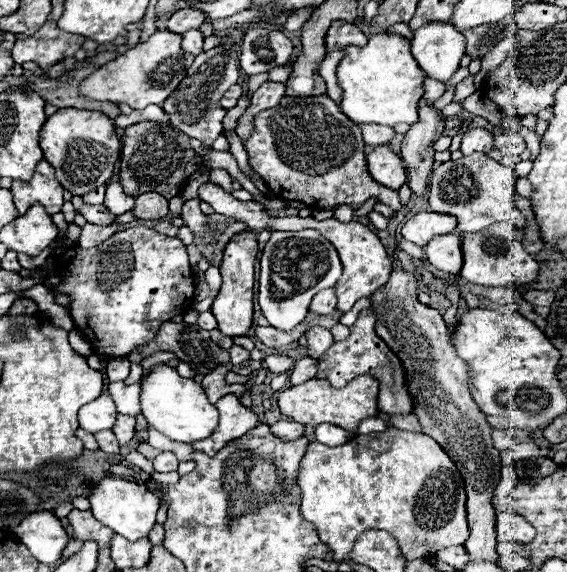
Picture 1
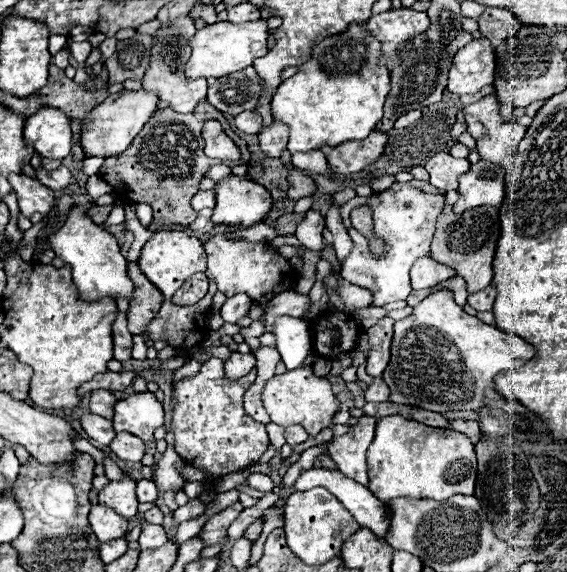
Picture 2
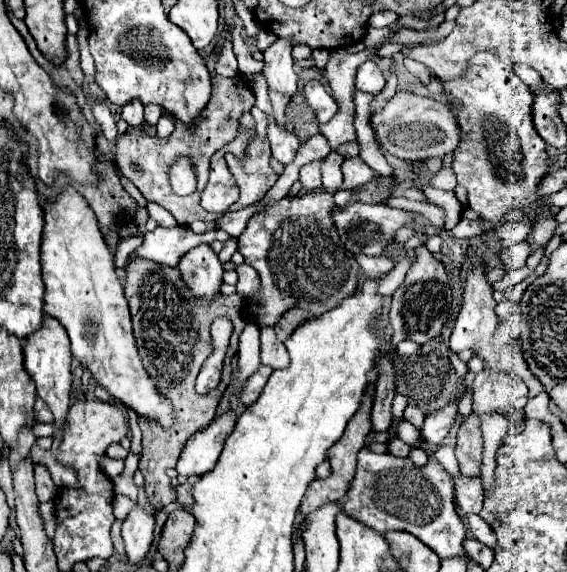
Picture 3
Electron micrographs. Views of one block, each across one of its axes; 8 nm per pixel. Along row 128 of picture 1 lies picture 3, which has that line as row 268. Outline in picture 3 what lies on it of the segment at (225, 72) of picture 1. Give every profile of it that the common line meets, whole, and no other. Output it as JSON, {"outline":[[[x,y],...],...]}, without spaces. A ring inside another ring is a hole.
{"outline":[[[200,244],[188,252],[178,264],[184,282],[196,292],[196,296],[210,300],[222,286],[222,264],[208,244]]]}

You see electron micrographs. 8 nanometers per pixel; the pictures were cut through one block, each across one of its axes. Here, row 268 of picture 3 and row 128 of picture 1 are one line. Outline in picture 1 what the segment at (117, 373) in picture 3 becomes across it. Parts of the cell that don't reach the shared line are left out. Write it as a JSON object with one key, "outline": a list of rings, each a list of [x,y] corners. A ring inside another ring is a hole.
{"outline":[[[60,108],[44,122],[40,132],[40,148],[44,152],[44,160],[56,168],[58,182],[72,194],[84,196],[112,178],[112,170],[120,154],[120,140],[116,136],[114,120],[106,114]]]}

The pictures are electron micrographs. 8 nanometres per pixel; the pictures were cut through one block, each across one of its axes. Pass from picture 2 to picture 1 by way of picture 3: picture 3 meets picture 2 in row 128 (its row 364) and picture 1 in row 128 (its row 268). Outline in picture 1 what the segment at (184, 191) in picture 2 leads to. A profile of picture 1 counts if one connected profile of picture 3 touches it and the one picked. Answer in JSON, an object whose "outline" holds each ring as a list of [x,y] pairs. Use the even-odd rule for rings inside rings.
{"outline":[[[144,120],[140,124],[128,126],[122,138],[122,158],[120,158],[120,184],[124,192],[132,198],[146,192],[158,192],[168,200],[178,196],[190,180],[184,174],[184,166],[188,166],[188,162],[196,154],[188,142],[190,138],[172,124]]]}

